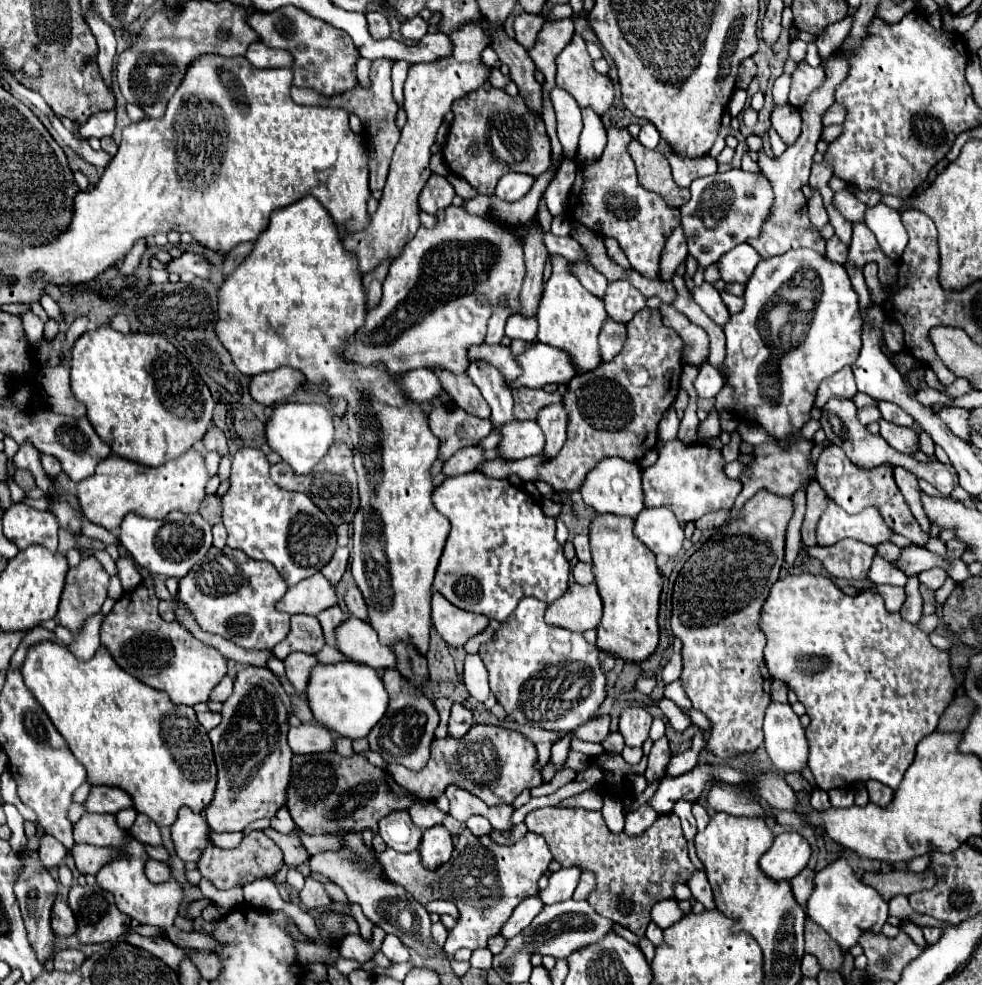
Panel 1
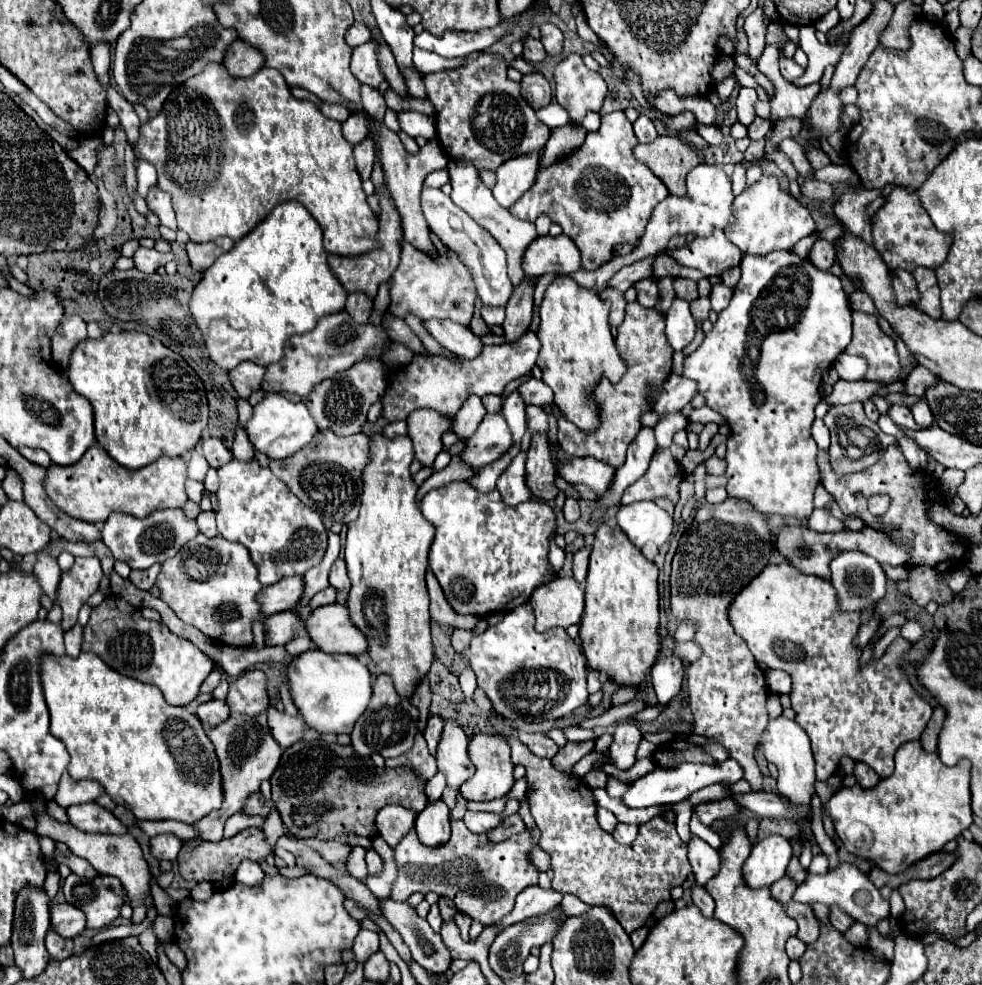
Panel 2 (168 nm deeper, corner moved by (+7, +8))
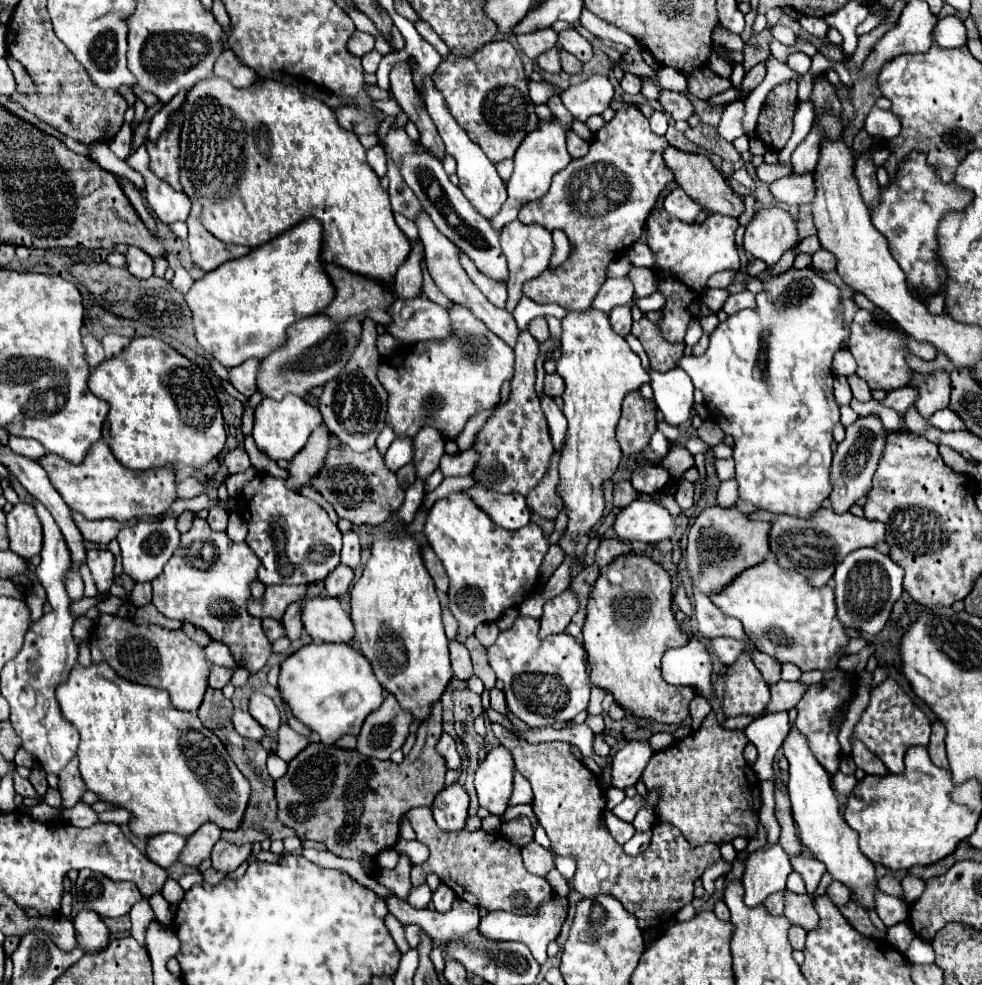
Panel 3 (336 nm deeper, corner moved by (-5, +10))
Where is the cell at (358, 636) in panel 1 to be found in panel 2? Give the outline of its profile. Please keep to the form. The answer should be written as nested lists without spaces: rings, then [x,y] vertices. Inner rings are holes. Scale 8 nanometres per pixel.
[[[340,603],[318,607],[304,621],[310,639],[324,653],[348,653],[362,655],[366,653],[366,639],[360,635],[360,629],[348,619],[348,609]]]

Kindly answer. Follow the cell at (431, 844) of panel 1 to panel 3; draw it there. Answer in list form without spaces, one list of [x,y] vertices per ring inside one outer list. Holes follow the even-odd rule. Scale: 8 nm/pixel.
[[[458,783],[442,789],[434,799],[432,815],[434,815],[436,825],[446,833],[454,833],[454,831],[464,829],[466,817],[468,817],[466,791]]]

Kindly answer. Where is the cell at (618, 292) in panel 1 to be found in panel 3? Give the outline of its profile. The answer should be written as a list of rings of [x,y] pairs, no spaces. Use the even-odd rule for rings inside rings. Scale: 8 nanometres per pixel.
[[[616,307],[610,311],[610,323],[614,327],[616,333],[620,333],[622,337],[630,333],[630,327],[632,327],[632,313],[630,313],[630,307]]]

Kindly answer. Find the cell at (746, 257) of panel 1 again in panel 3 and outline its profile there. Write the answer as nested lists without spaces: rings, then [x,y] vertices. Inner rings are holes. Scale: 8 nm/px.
[[[654,211],[646,221],[648,237],[646,243],[656,253],[656,267],[652,269],[658,277],[658,291],[666,295],[666,307],[662,309],[664,319],[660,329],[668,341],[684,341],[686,327],[692,319],[688,305],[694,297],[702,295],[710,275],[720,271],[738,271],[740,269],[740,251],[734,241],[738,229],[738,219],[728,215],[708,215],[702,225],[682,223],[664,211]]]

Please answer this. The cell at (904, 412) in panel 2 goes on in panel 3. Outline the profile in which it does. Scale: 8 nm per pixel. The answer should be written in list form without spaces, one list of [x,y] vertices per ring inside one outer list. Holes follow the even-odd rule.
[[[942,409],[938,413],[934,413],[930,419],[928,419],[930,425],[942,429],[942,431],[960,431],[964,429],[964,423],[960,417],[956,417],[950,409]]]

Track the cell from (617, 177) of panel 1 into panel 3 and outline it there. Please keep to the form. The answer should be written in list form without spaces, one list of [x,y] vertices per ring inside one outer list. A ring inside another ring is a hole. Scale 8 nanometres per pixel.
[[[638,107],[620,109],[620,111],[616,111],[614,119],[610,123],[606,123],[594,135],[594,139],[590,141],[588,155],[580,157],[580,159],[572,159],[562,171],[558,171],[554,175],[550,191],[540,201],[526,203],[520,209],[518,219],[524,225],[536,223],[536,225],[546,227],[548,231],[562,229],[576,247],[574,255],[568,257],[564,265],[560,265],[554,271],[546,269],[540,277],[534,277],[532,281],[524,283],[522,291],[532,301],[536,301],[536,303],[558,303],[560,307],[572,309],[572,311],[584,311],[592,305],[596,293],[600,291],[600,285],[604,285],[604,281],[608,279],[606,269],[608,269],[610,261],[642,237],[646,219],[652,213],[658,197],[674,181],[674,173],[662,161],[662,149],[666,145],[668,145],[666,137],[658,137],[650,131],[648,119],[640,113]]]

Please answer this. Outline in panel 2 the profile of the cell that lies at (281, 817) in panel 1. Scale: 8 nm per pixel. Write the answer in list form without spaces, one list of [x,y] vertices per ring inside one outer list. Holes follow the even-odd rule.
[[[276,809],[272,811],[272,815],[268,815],[268,819],[266,819],[262,831],[264,831],[266,843],[268,843],[270,847],[274,847],[276,841],[278,841],[278,837],[284,833],[284,825],[282,825],[282,819],[280,819],[280,815],[278,815]]]

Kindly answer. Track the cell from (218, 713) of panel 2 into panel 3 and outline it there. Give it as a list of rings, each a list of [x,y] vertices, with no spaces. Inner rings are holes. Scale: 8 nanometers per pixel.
[[[234,709],[232,713],[232,723],[234,723],[234,729],[242,735],[242,737],[250,737],[254,741],[260,741],[264,737],[264,729],[260,727],[260,723],[248,713],[248,711],[242,711],[242,709]]]

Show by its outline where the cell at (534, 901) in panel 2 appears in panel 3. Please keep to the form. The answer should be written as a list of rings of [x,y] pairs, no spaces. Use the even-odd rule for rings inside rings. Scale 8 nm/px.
[[[554,895],[552,901],[546,901],[544,905],[540,905],[540,909],[536,909],[536,913],[530,913],[530,915],[514,915],[514,913],[504,913],[504,911],[488,913],[480,921],[480,933],[492,941],[520,941],[520,943],[528,945],[534,959],[542,965],[548,957],[546,945],[558,937],[560,927],[566,919],[566,913],[568,913],[568,899]]]

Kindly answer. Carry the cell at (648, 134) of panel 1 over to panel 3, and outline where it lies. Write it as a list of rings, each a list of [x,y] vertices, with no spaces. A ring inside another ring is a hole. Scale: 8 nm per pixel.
[[[654,111],[654,113],[652,113],[652,117],[650,117],[650,129],[652,129],[652,133],[656,133],[656,135],[664,135],[664,133],[666,133],[668,121],[666,121],[666,117],[664,117],[662,111]]]

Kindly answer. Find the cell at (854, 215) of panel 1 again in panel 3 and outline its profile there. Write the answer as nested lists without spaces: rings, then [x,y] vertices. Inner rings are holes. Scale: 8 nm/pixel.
[[[804,173],[804,175],[788,175],[770,185],[772,195],[778,201],[784,201],[788,205],[804,205],[810,203],[814,197],[814,175]]]

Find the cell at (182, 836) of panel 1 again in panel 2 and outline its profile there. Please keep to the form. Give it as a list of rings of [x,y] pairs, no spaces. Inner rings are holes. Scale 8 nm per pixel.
[[[156,835],[150,839],[150,851],[158,861],[162,859],[174,861],[178,857],[180,847],[182,847],[182,841],[172,835]]]

